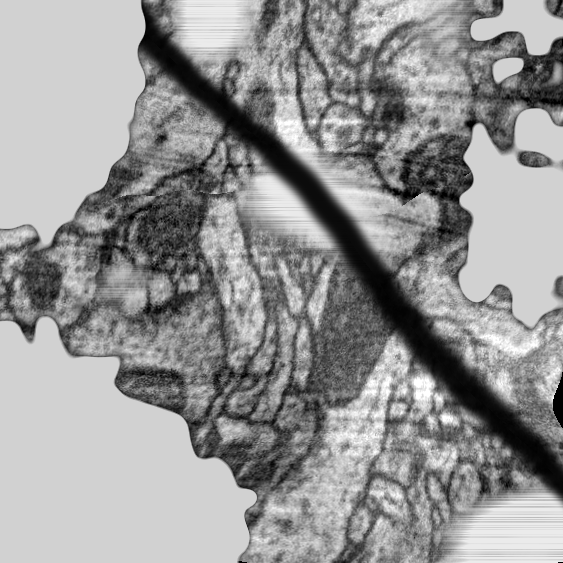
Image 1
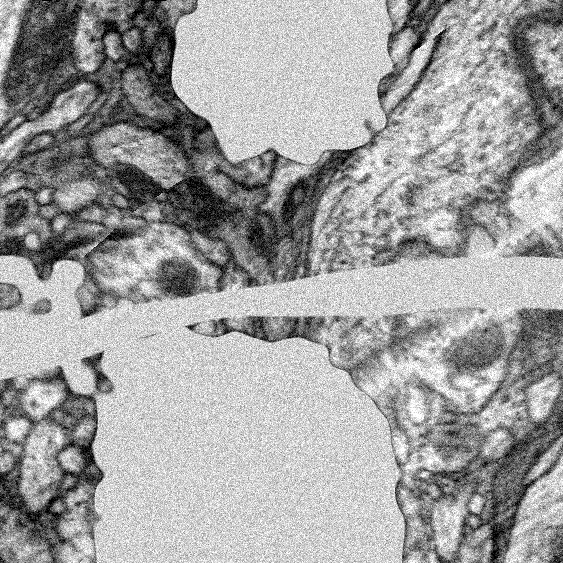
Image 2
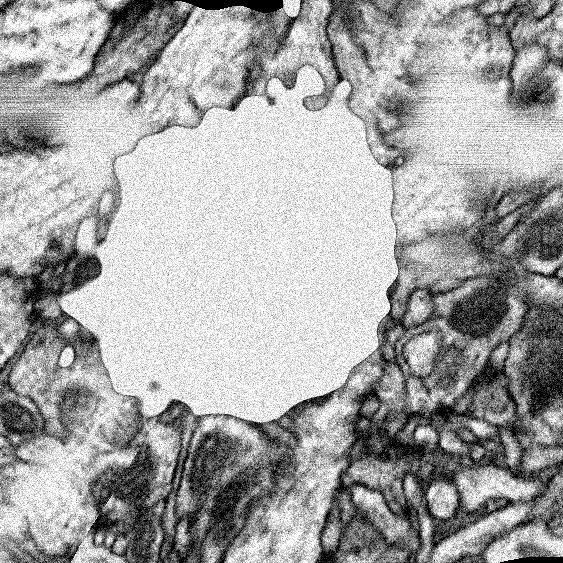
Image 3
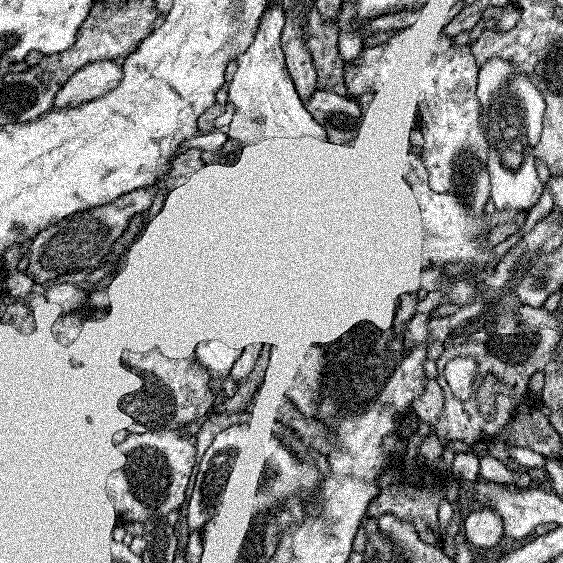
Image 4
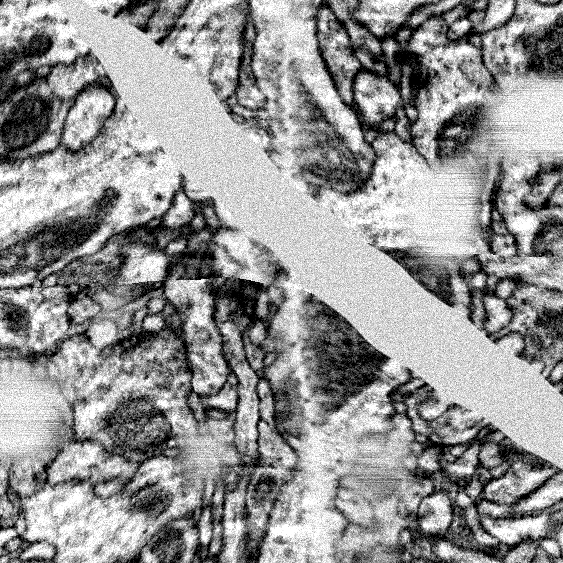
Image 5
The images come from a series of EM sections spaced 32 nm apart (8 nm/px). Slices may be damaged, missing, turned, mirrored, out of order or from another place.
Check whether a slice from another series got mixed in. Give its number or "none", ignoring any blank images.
2

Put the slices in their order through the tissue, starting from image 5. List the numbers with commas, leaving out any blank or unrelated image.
5, 1, 3, 4

